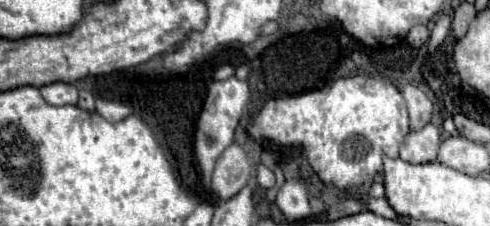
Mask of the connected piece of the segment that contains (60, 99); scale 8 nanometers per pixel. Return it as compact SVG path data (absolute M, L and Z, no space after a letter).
M63 81L41 87L41 95L49 105L55 105L55 107L77 105L77 99L79 99L77 87L71 83L63 83Z

